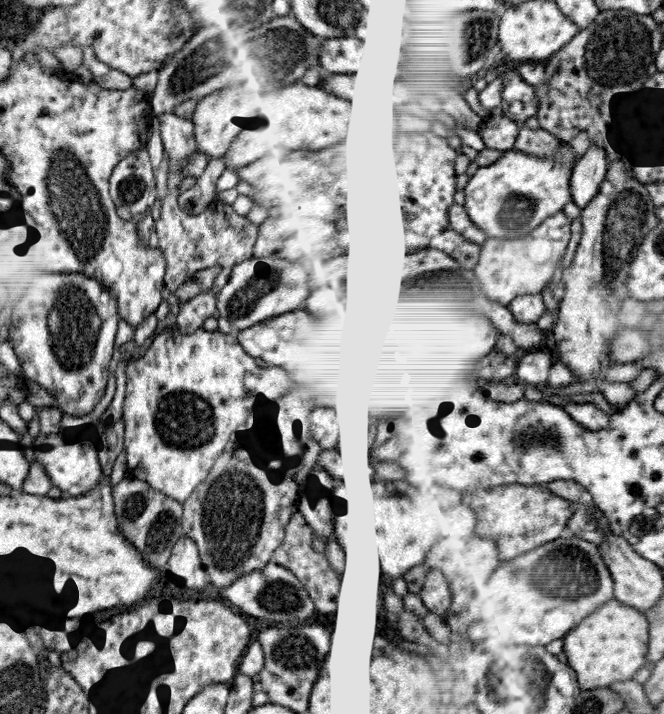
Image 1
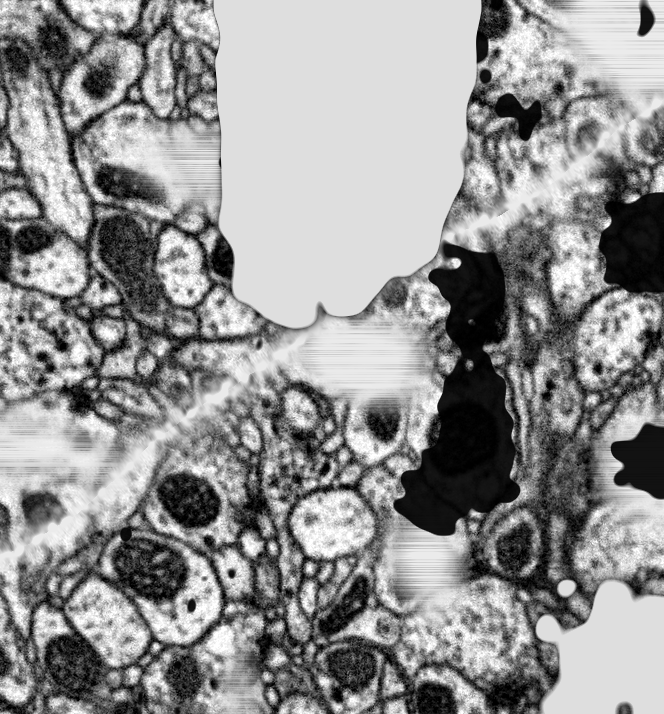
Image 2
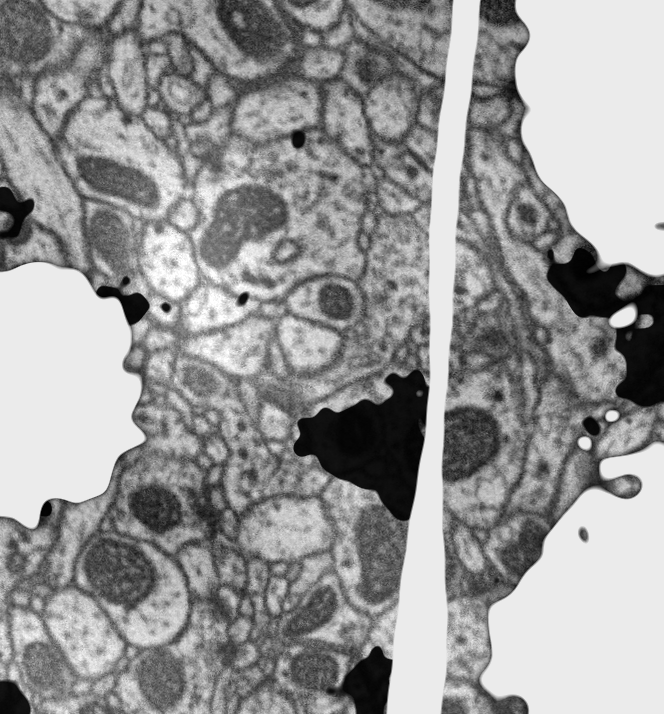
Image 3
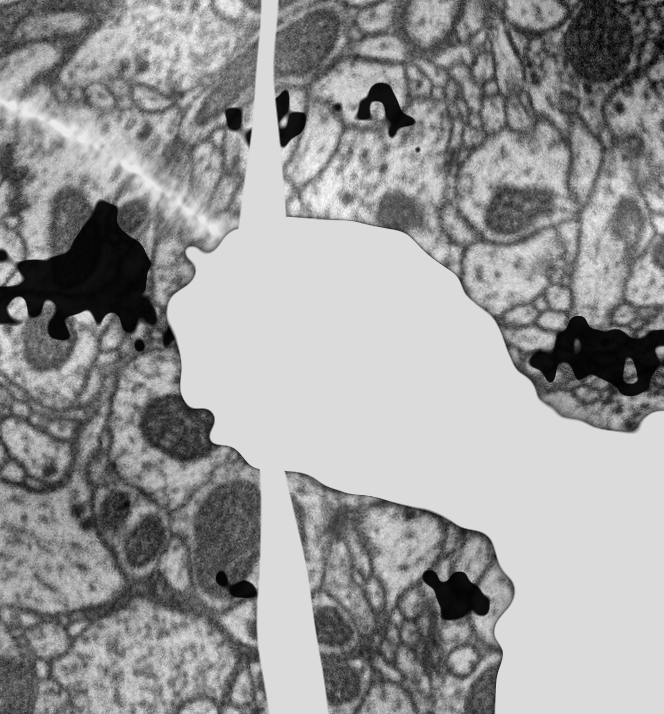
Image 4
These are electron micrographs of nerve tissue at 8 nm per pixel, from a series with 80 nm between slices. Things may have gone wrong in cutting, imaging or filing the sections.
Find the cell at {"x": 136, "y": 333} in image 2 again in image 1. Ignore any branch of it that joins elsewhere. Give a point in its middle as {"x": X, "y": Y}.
{"x": 426, "y": 286}

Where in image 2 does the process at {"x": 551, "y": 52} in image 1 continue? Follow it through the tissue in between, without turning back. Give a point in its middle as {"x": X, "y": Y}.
{"x": 114, "y": 9}

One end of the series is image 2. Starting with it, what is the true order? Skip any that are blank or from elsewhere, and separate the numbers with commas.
2, 3, 4, 1

